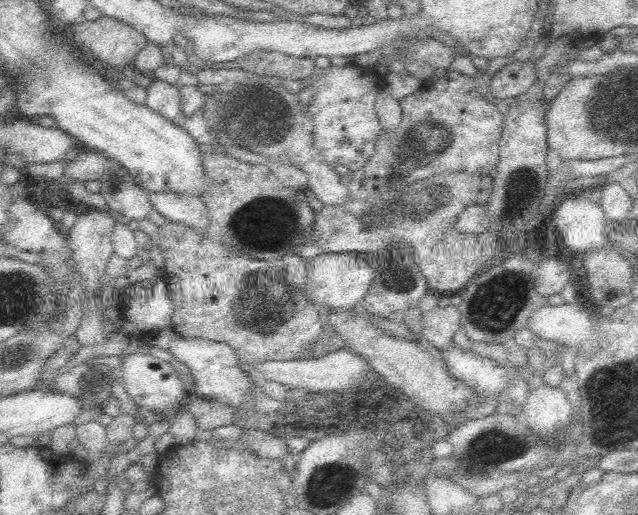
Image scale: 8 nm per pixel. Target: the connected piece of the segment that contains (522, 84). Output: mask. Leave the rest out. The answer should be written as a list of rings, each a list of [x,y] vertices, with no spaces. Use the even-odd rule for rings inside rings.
[[[515,61],[489,78],[489,89],[486,93],[492,94],[494,98],[513,101],[529,95],[536,83],[536,76],[535,64]]]

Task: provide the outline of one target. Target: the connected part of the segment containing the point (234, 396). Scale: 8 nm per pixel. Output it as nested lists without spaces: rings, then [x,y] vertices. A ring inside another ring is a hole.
[[[178,335],[170,342],[168,351],[174,356],[174,363],[178,366],[188,366],[182,369],[190,384],[189,389],[195,396],[240,408],[251,395],[253,386],[248,374],[238,364],[234,349],[228,343]]]

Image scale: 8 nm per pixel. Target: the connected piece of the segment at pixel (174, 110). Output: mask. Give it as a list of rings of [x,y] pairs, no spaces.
[[[154,78],[147,87],[146,106],[165,118],[178,121],[181,115],[181,88],[176,84]]]

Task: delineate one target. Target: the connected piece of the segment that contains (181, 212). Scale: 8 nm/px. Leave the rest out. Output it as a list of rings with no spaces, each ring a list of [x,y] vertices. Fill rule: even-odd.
[[[178,192],[150,193],[152,208],[166,220],[201,229],[212,224],[206,199],[196,194]]]

